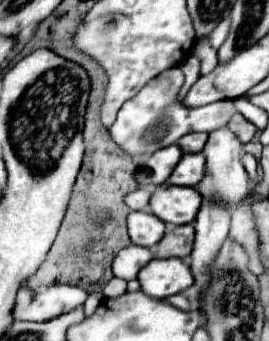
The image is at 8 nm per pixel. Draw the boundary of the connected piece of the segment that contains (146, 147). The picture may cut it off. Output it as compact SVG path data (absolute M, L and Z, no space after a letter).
M171 67L169 71L157 75L157 79L151 79L147 87L143 87L133 99L125 101L123 107L119 109L117 121L109 129L115 143L129 153L153 153L161 147L177 143L177 139L187 133L193 131L211 133L223 127L235 113L231 99L209 103L205 107L185 107L185 103L177 99L181 87L183 87L183 71L179 67Z

